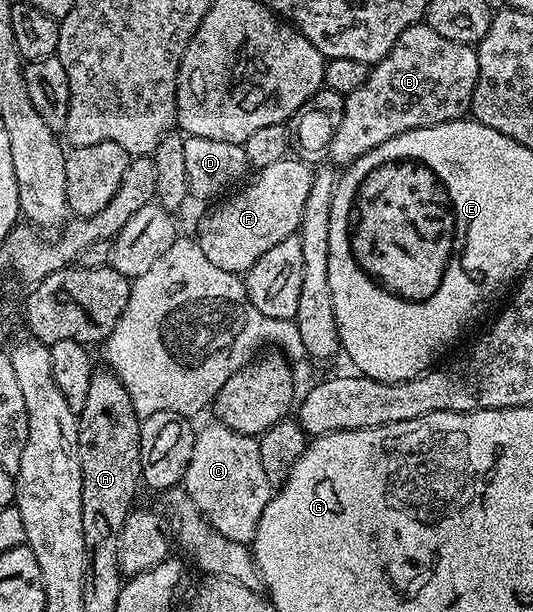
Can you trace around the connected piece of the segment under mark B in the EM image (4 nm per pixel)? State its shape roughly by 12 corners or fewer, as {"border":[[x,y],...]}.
{"border":[[408,27],[344,96],[333,164],[465,118],[475,46]]}

